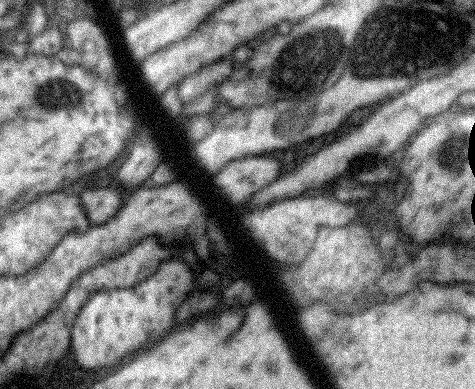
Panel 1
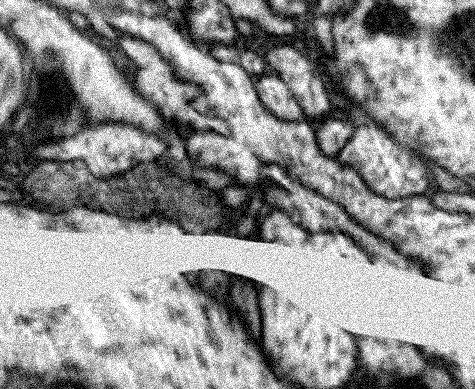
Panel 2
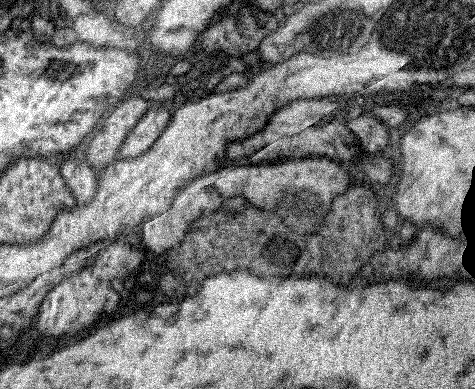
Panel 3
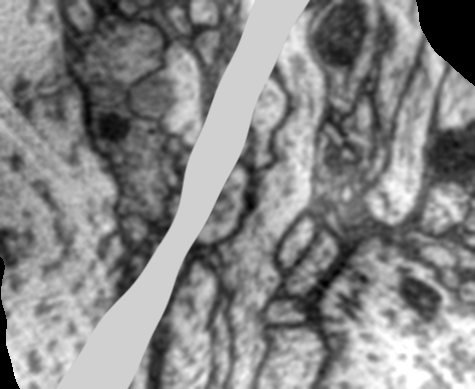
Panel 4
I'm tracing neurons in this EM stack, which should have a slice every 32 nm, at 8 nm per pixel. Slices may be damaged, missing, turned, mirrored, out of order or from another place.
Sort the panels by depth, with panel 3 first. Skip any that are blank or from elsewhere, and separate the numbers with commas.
3, 4, 1, 2

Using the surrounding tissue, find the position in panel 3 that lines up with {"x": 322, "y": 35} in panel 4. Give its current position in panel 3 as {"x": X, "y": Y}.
{"x": 346, "y": 43}

